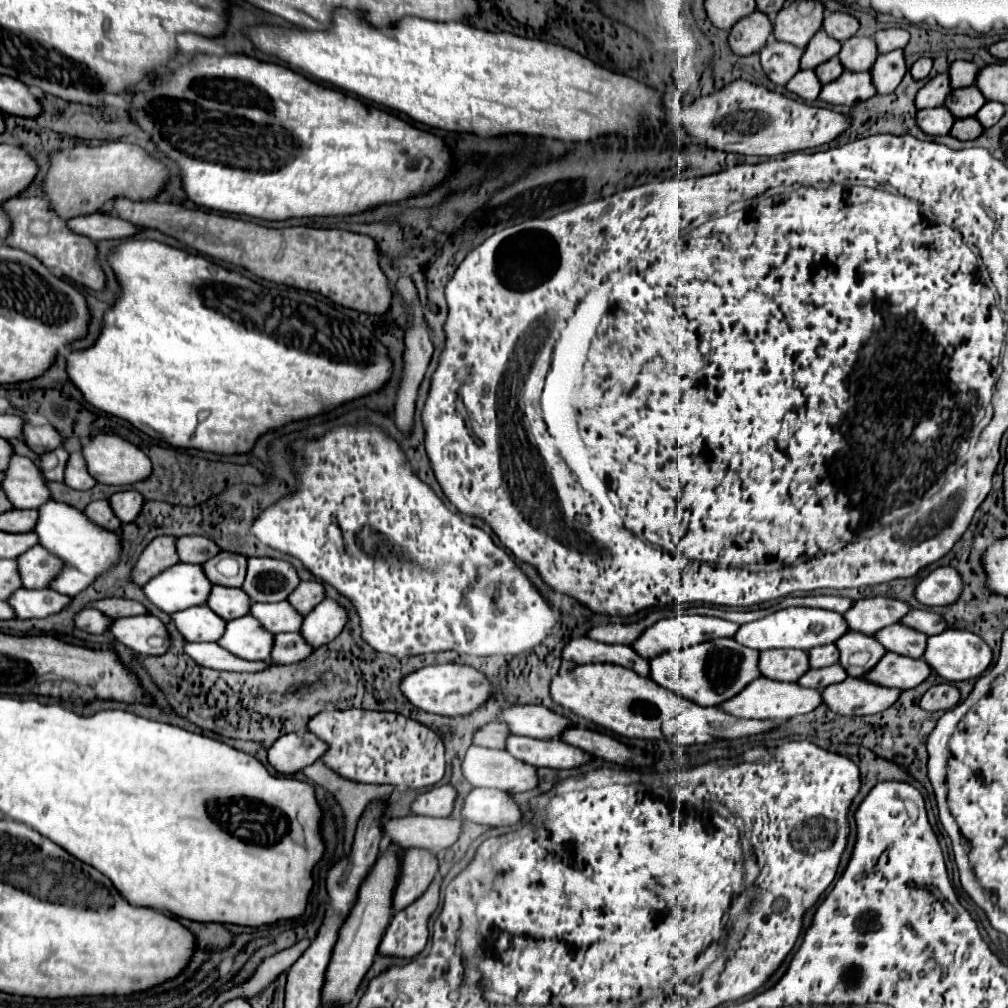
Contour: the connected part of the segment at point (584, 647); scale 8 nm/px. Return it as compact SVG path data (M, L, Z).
M588 636L584 638L576 638L572 640L564 652L562 652L564 660L572 660L576 664L596 664L596 662L604 662L604 664L620 664L624 668L634 670L636 674L642 676L650 676L650 664L646 658L640 658L632 646L616 646L616 644L604 644L604 642L596 642Z

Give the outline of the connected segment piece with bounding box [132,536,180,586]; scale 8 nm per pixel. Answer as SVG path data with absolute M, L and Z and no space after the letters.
M158 536L154 538L146 550L140 554L132 578L136 584L148 584L156 574L168 570L168 566L178 564L180 558L176 554L176 536Z

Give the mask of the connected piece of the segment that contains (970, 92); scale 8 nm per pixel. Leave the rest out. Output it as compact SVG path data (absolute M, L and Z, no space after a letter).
M976 86L952 90L952 94L946 100L946 108L952 110L952 114L956 118L974 116L984 104L986 104L986 98L984 98L984 94Z

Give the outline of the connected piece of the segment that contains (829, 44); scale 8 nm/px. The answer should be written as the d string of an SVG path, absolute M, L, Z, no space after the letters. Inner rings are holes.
M820 30L820 32L816 32L816 36L810 40L810 44L806 46L800 66L802 66L802 68L816 68L816 66L820 66L822 62L834 58L834 56L840 52L840 48L842 48L840 42L836 42L834 38L830 38L828 34L824 34L824 30Z

